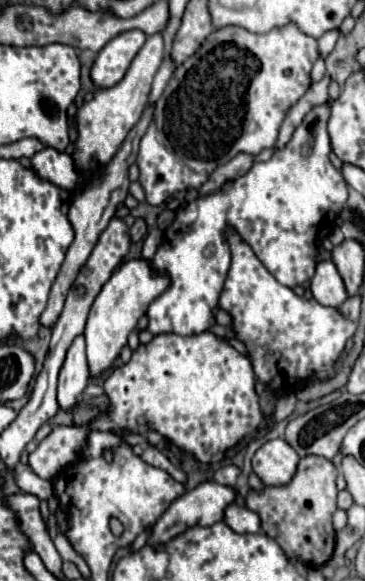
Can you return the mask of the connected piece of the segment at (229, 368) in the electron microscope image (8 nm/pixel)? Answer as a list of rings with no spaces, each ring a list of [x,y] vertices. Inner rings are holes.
[[[212,332],[194,336],[158,334],[152,342],[140,344],[132,352],[130,362],[114,368],[104,380],[106,396],[110,396],[110,400],[116,404],[110,404],[106,412],[84,426],[54,426],[52,432],[30,454],[28,466],[40,478],[54,480],[58,472],[72,464],[76,454],[86,448],[86,438],[94,430],[128,430],[134,434],[156,430],[182,452],[196,456],[196,460],[204,464],[220,462],[228,448],[236,446],[246,434],[254,434],[262,422],[254,384],[256,380],[248,356],[240,354],[234,346],[220,340]],[[142,358],[152,358],[152,380],[150,360]],[[140,366],[148,370],[144,376],[144,386],[136,386],[132,380],[132,372]]]

